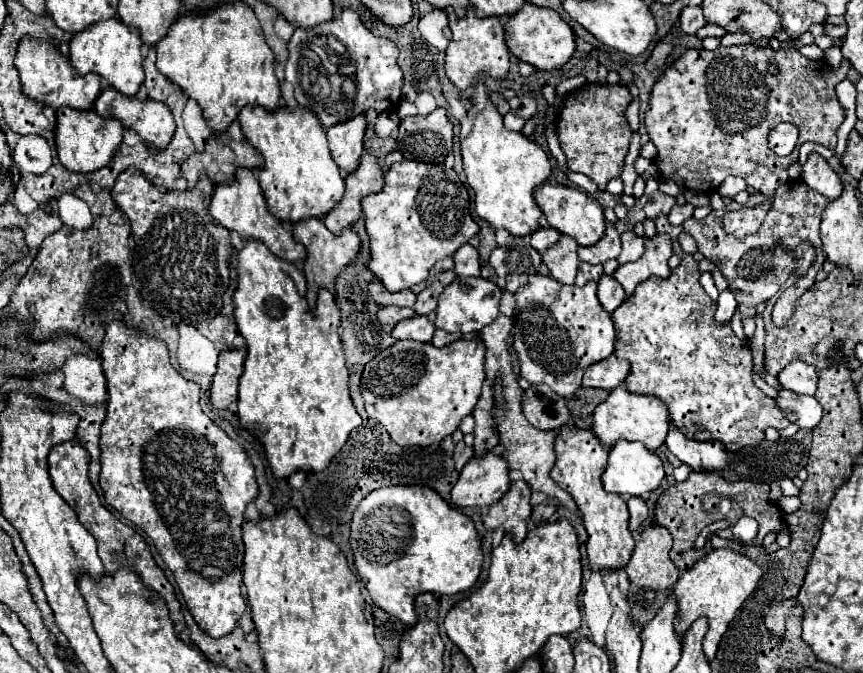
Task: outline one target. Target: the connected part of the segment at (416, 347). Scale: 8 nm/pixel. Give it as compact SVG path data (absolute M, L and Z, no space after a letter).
M480 337L460 339L436 349L432 343L396 341L378 353L362 373L362 397L372 419L380 421L394 443L428 447L452 435L480 399L484 383L484 343Z

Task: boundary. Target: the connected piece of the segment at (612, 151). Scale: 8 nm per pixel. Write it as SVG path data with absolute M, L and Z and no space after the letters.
M588 83L576 91L570 91L562 103L556 119L556 131L560 147L566 155L566 163L572 171L588 175L600 191L606 191L610 179L622 175L624 157L628 153L632 129L624 117L624 109L630 105L632 95L624 85L600 85Z

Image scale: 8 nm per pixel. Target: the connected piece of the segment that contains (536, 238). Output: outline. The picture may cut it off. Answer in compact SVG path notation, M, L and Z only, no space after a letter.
M542 227L542 229L538 229L536 233L530 235L530 243L532 243L532 247L534 247L538 253L544 253L550 245L554 245L554 243L558 241L558 237L560 237L560 233L558 233L556 229L552 229L552 227Z

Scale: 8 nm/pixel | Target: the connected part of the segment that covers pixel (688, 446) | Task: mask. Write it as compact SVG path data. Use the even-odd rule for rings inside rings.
M676 427L668 431L668 449L694 471L720 471L728 461L728 451L720 441L694 441L684 437Z

